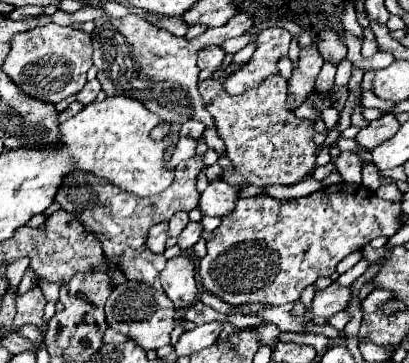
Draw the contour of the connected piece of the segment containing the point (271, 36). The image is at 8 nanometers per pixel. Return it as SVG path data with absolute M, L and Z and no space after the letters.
M266 29L254 39L258 43L258 49L254 51L254 57L236 73L232 73L226 79L226 91L232 95L240 95L252 87L256 87L260 81L264 81L268 75L276 75L276 63L282 55L288 53L288 45L292 41L292 35L286 29Z

